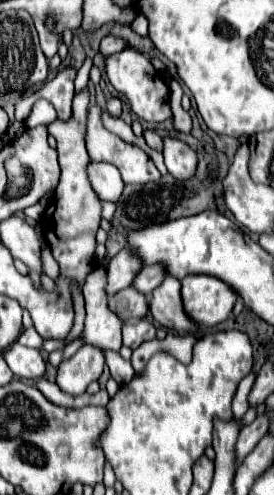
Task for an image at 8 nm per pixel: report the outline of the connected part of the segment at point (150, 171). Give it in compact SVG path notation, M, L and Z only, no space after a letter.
M96 104L92 105L91 109L89 109L85 140L90 159L92 159L92 161L106 161L106 163L116 165L118 171L120 171L120 175L122 175L122 181L124 181L124 183L140 183L140 185L144 185L144 183L156 183L156 181L160 179L160 173L158 173L158 169L154 167L152 159L150 159L138 145L126 143L126 141L122 141L118 135L106 131L101 121L102 113L103 109Z

